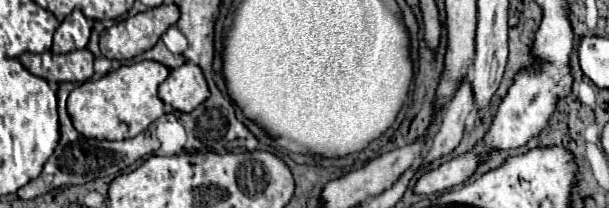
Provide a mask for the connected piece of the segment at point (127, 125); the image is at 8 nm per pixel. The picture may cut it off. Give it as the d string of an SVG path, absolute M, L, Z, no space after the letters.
M139 61L133 65L123 65L99 81L85 81L75 87L67 99L67 111L75 129L85 137L107 141L121 141L139 135L165 113L157 87L167 79L167 75L169 69L161 67L161 63Z

